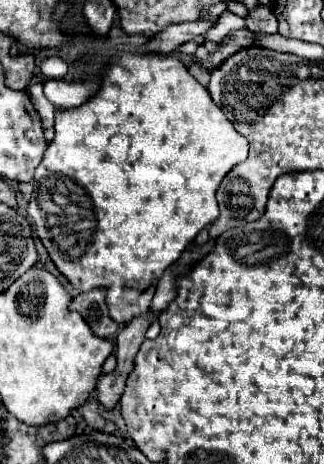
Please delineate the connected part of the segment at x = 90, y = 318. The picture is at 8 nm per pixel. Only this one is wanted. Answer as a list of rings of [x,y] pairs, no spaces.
[[[95,288],[91,292],[75,296],[71,300],[69,308],[79,312],[83,316],[83,320],[89,324],[89,328],[101,338],[111,338],[119,330],[119,326],[109,318],[109,310],[107,310],[107,304],[105,304],[105,290],[103,288]]]

